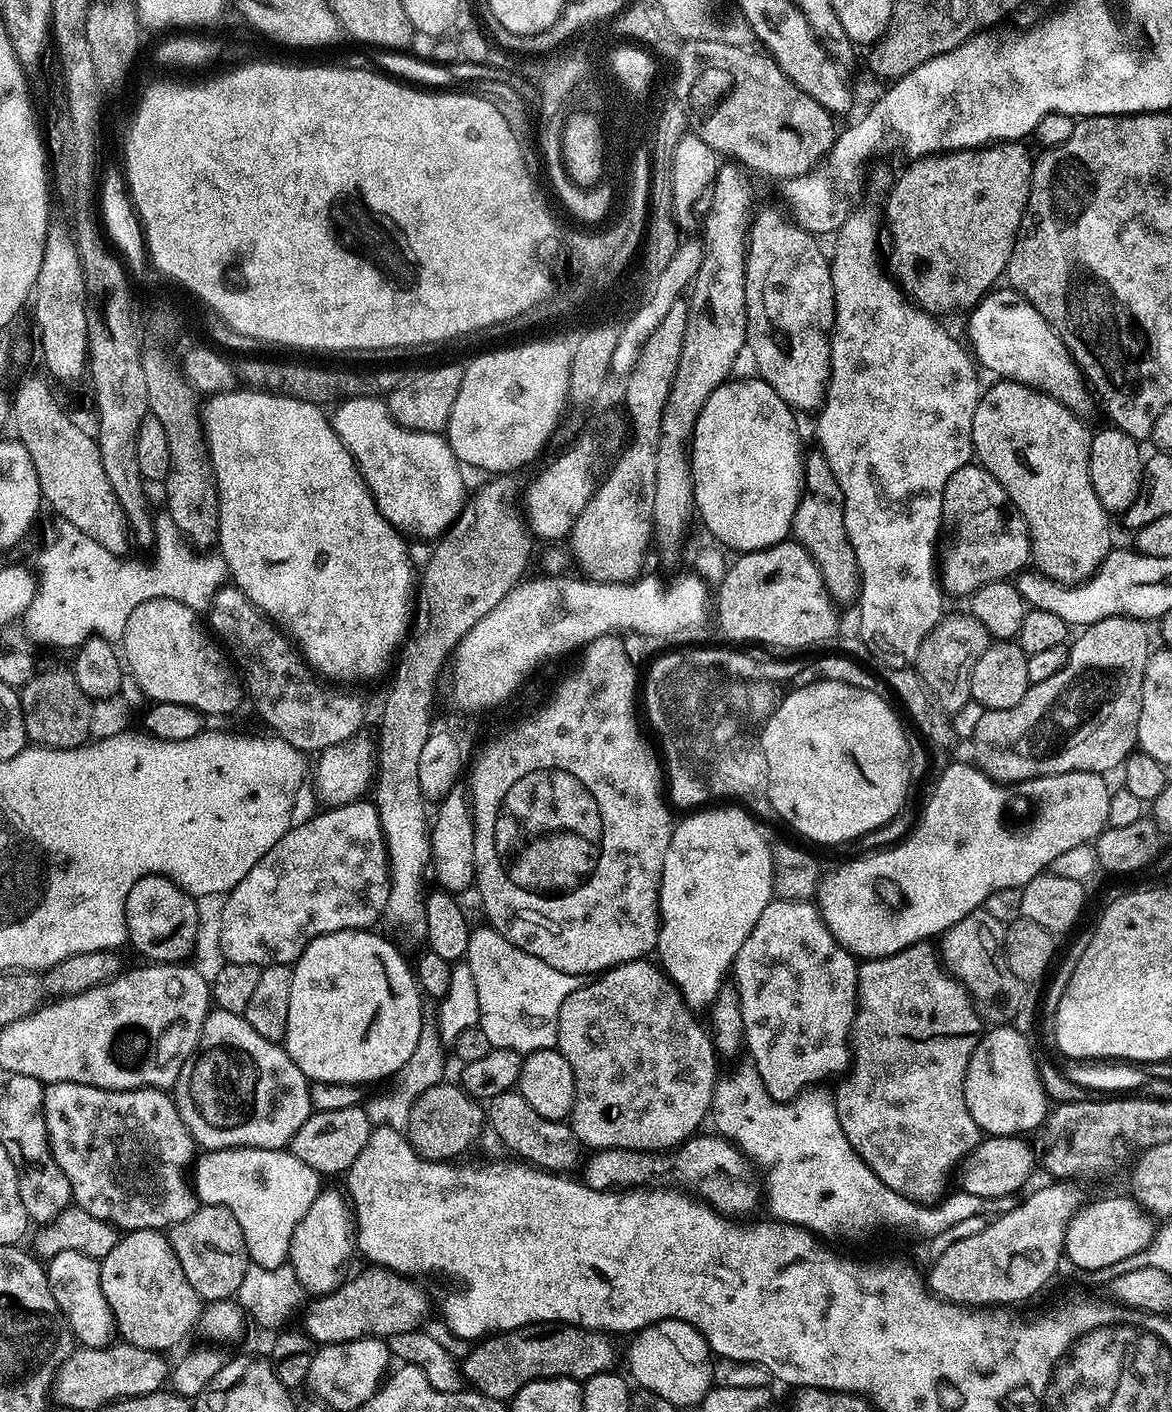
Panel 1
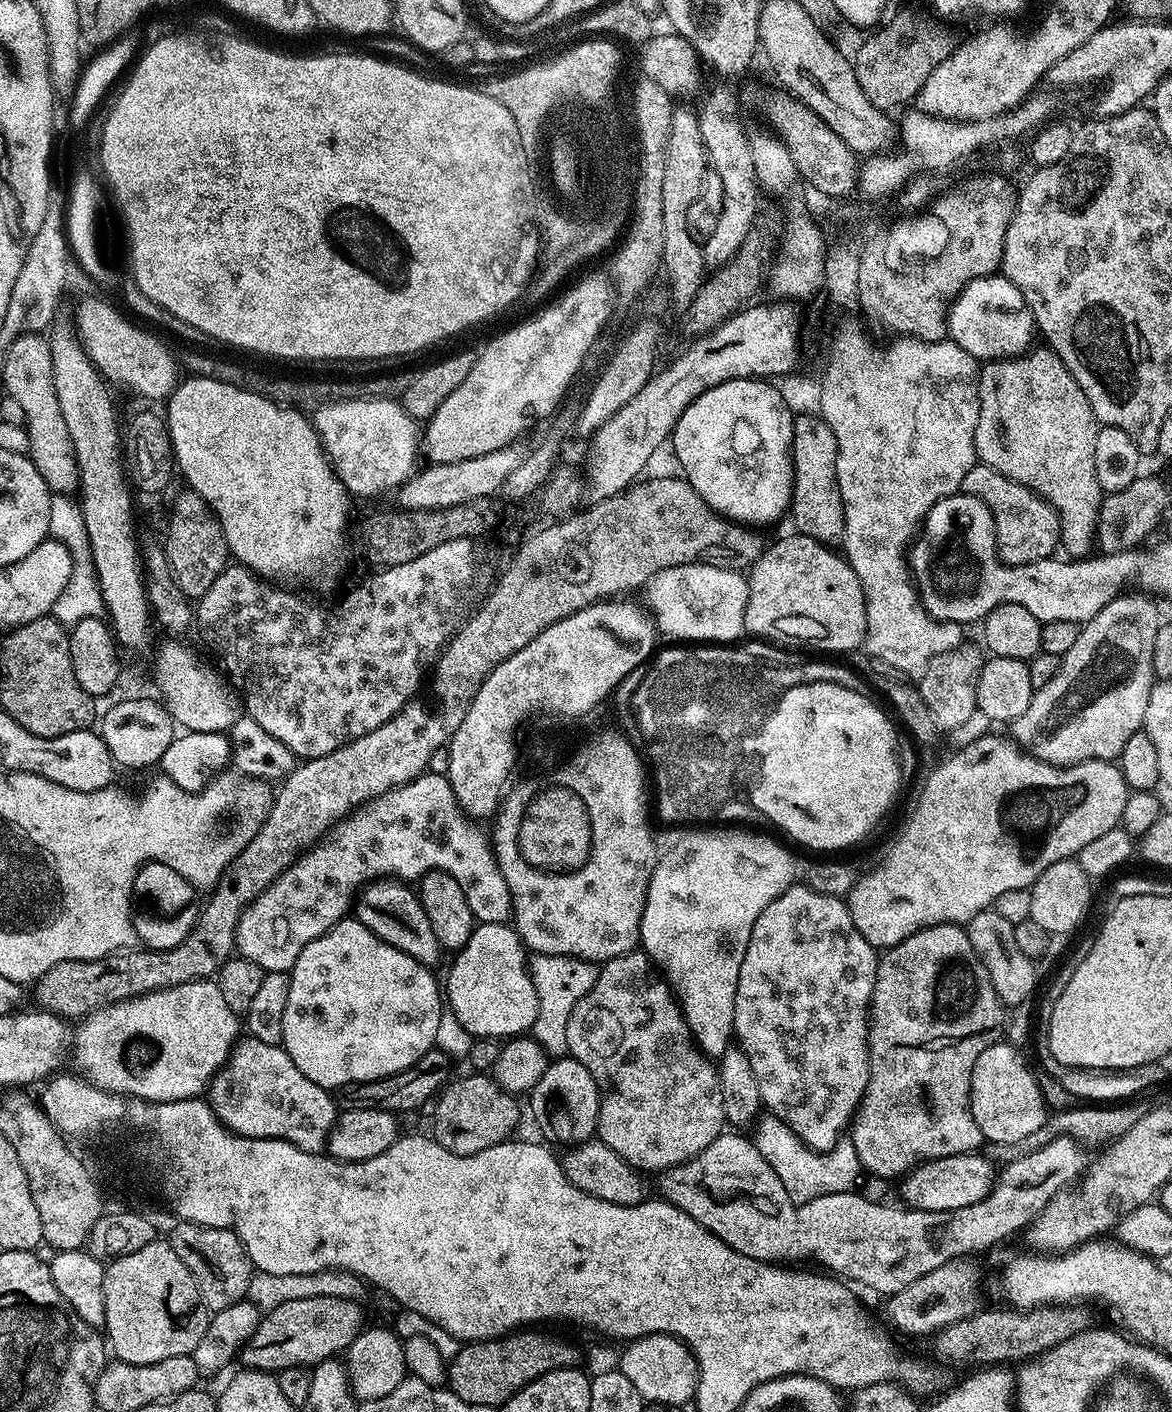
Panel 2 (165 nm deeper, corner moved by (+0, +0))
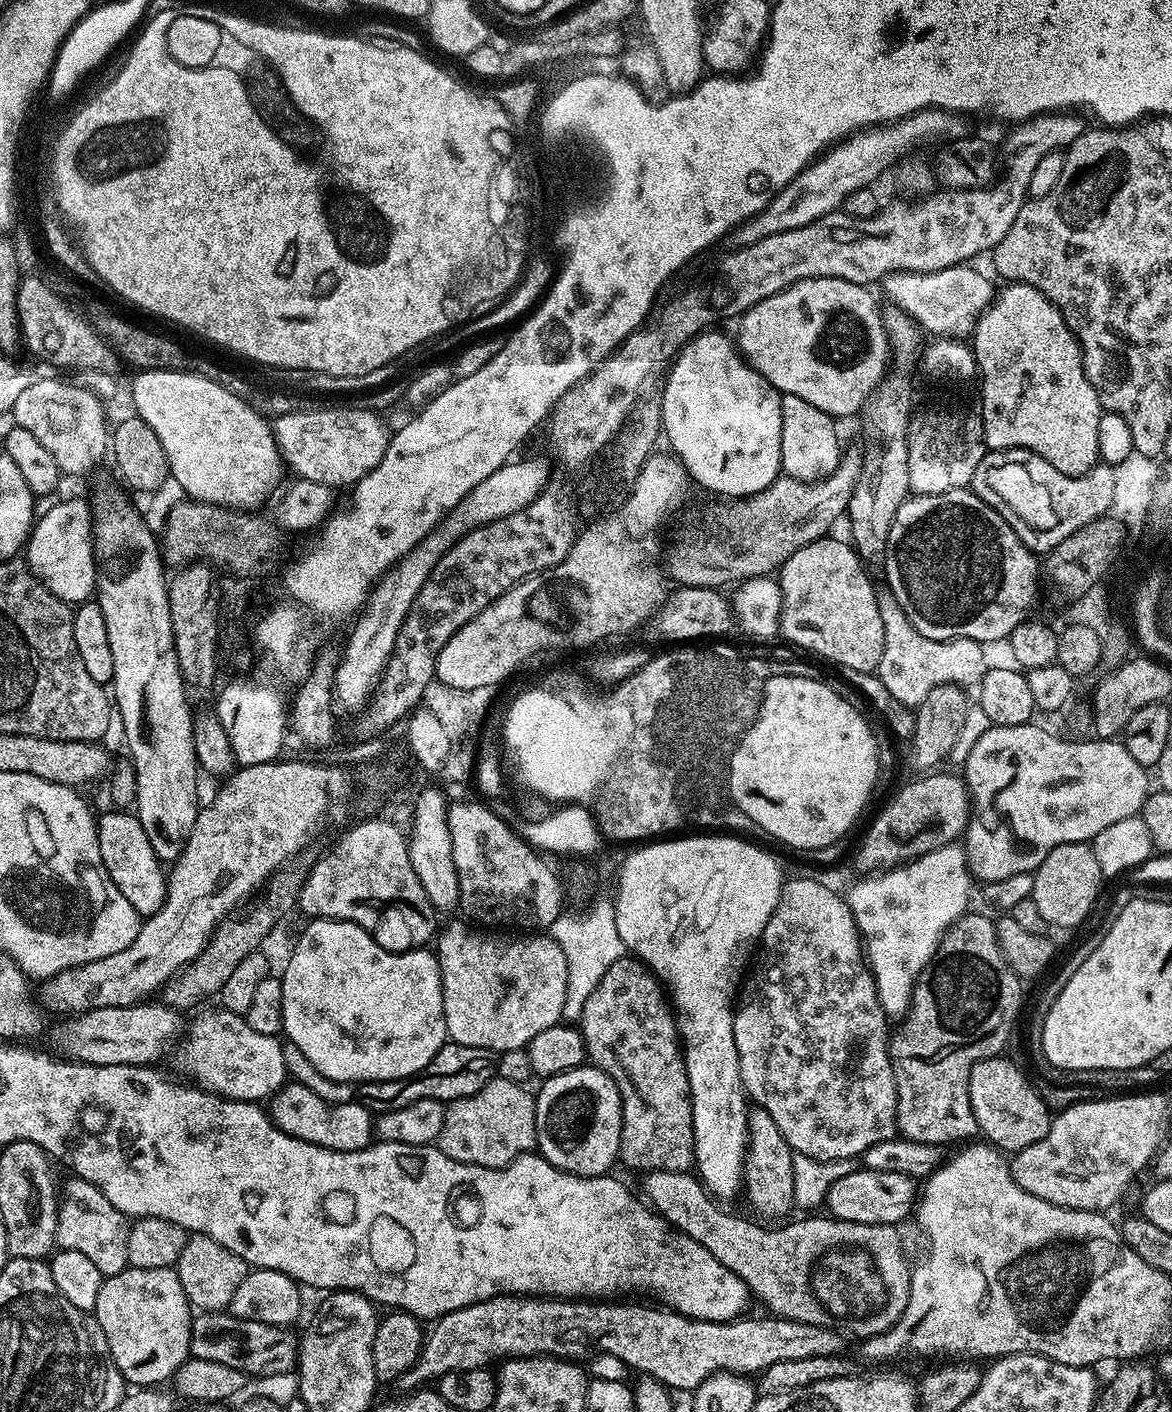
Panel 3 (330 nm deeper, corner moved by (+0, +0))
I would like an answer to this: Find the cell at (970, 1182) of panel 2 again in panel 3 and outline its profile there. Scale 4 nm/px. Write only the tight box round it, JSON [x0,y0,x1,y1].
[824,1166,918,1226]

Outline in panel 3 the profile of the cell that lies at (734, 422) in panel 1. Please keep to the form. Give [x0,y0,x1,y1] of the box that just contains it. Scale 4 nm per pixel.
[658,330,781,498]

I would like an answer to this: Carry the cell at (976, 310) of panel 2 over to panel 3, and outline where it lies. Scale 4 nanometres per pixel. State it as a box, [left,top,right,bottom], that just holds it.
[882,263,994,338]

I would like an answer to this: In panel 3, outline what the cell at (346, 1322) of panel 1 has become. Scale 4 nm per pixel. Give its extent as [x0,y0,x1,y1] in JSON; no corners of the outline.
[190,1312,298,1377]

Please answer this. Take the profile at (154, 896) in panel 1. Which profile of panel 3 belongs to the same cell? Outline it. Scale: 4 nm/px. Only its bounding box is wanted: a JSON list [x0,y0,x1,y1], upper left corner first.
[96,810,168,918]

